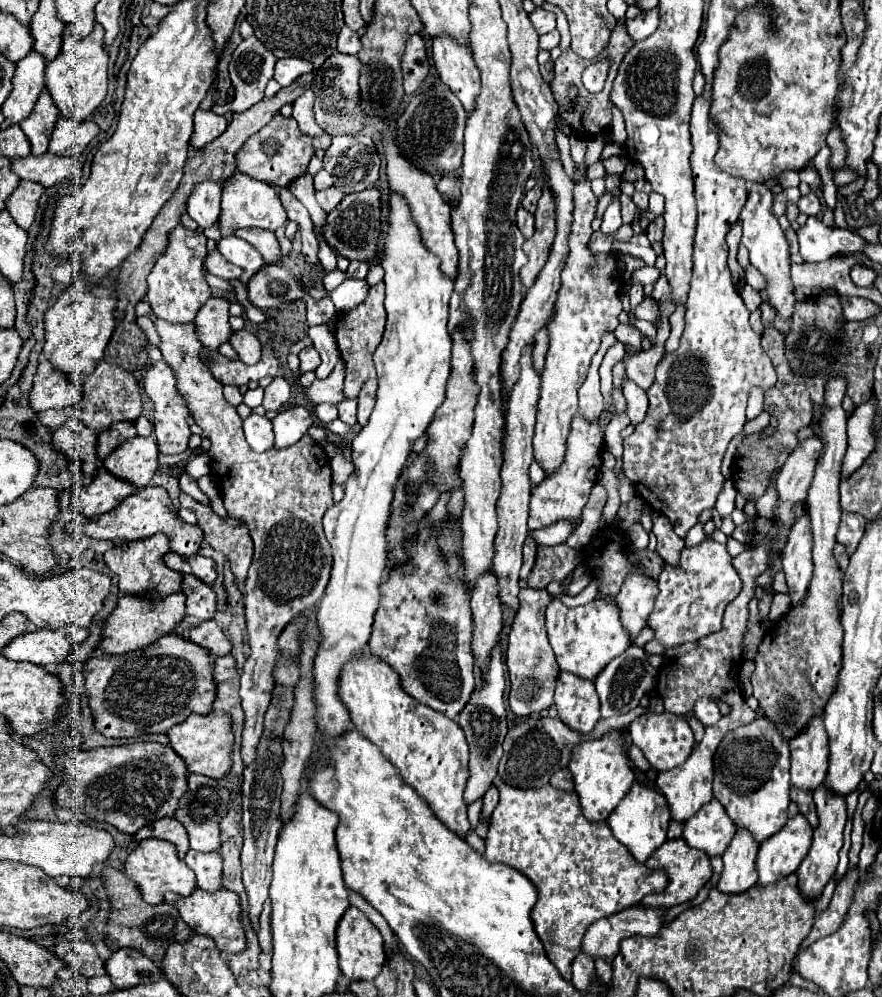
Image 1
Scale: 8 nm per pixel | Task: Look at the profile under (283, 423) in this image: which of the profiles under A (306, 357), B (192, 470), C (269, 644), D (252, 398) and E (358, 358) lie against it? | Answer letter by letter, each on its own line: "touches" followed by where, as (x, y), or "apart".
A: apart
B: apart
C: touches (290, 444)
D: apart
E: apart

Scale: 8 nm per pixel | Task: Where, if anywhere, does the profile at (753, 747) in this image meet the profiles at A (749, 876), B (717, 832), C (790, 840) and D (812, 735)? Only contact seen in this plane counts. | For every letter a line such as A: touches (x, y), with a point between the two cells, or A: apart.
A: touches (750, 833)
B: touches (726, 811)
C: touches (775, 831)
D: touches (790, 763)

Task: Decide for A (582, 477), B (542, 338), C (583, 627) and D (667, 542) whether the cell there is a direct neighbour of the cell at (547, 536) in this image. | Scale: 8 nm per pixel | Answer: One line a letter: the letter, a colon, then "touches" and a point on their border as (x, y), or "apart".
A: touches (555, 523)
B: apart
C: apart
D: apart

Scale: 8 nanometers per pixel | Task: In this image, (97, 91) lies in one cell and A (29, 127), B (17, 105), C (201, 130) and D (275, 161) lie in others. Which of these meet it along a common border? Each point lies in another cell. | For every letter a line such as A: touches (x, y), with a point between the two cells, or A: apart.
A: touches (54, 101)
B: touches (44, 76)
C: apart
D: apart

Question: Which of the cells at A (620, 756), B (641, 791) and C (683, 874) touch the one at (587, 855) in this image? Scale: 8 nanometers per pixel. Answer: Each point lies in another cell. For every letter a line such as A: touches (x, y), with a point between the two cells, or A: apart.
A: touches (582, 810)
B: touches (623, 844)
C: touches (666, 884)

